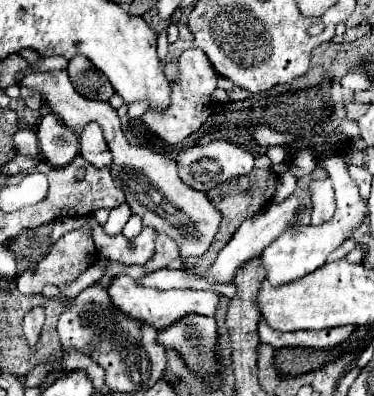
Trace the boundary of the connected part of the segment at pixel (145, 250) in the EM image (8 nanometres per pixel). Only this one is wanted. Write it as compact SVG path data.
M93 215L87 216L86 221L92 228L97 251L107 259L119 261L123 265L145 265L155 255L157 231L153 227L143 227L143 231L137 237L127 239L123 235L115 235L115 237L105 235L102 226Z

